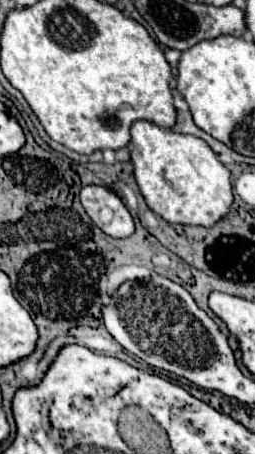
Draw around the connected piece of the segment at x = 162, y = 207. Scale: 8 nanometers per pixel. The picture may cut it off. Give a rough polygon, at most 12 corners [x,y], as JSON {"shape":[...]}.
{"shape":[[136,120],[130,160],[146,204],[212,226],[234,200],[204,140]]}

